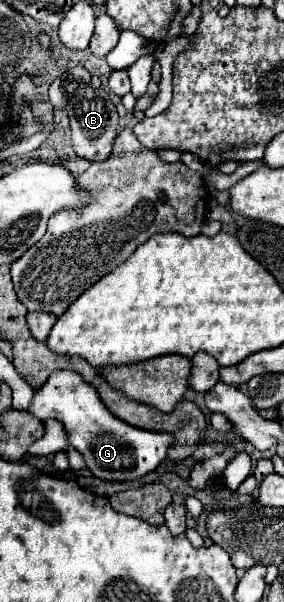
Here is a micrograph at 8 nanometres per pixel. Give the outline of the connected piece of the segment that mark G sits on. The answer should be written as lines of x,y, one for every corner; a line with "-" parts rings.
75,371
51,373
47,383
35,393
29,411
41,421
61,421
69,435
69,443
83,453
91,473
105,481
133,481
159,471
159,467
167,461
167,451
175,443
171,433
145,431
113,417
97,397
97,391

